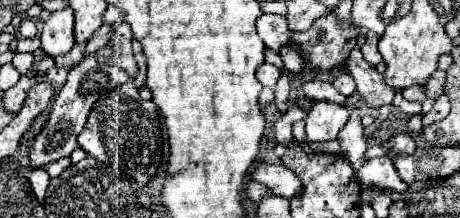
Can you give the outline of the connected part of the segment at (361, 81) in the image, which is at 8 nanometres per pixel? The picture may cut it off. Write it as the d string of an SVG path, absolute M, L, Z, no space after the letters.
M355 48L351 52L351 56L347 58L345 66L351 72L351 76L355 78L355 82L357 82L357 94L367 104L367 108L379 110L381 106L393 102L395 90L391 90L391 86L387 86L383 82L381 74L363 60L359 48Z

